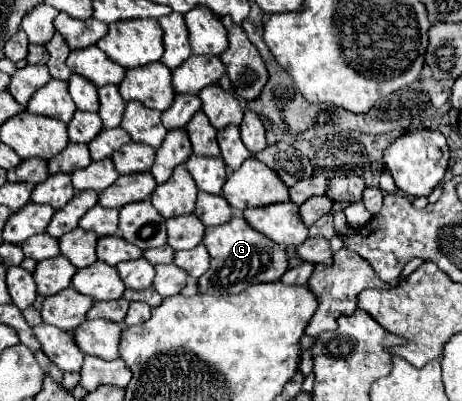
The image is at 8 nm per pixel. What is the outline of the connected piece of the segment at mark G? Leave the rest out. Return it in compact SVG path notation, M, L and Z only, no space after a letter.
M235 214L231 222L223 226L213 226L205 230L203 244L211 254L209 270L199 278L199 292L201 294L239 294L251 284L259 282L275 282L279 280L285 270L289 268L287 252L277 246L271 238L259 234L251 226L247 226L241 214Z

